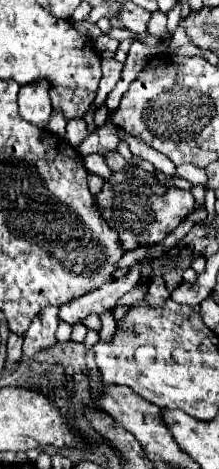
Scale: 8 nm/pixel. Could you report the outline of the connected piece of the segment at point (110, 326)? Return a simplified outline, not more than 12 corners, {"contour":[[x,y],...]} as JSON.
{"contour":[[111,310],[101,316],[100,339],[110,341],[116,330]]}

